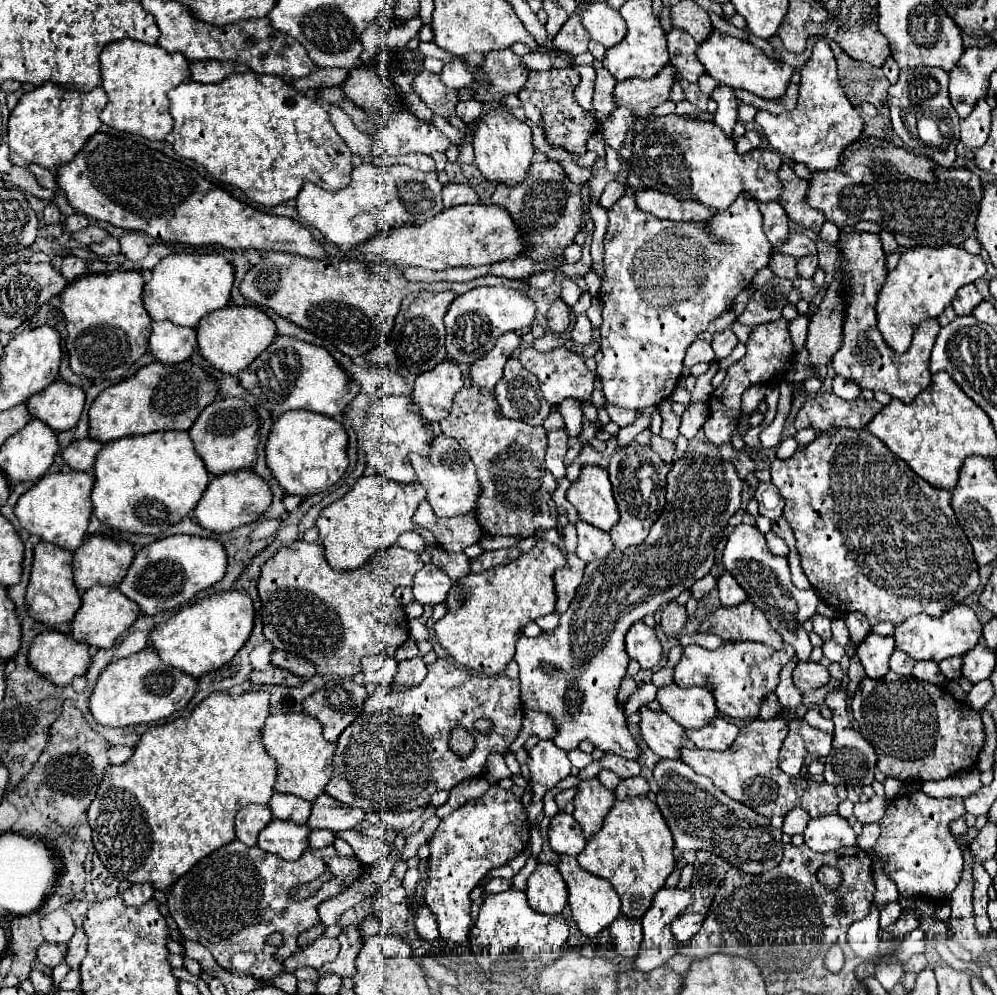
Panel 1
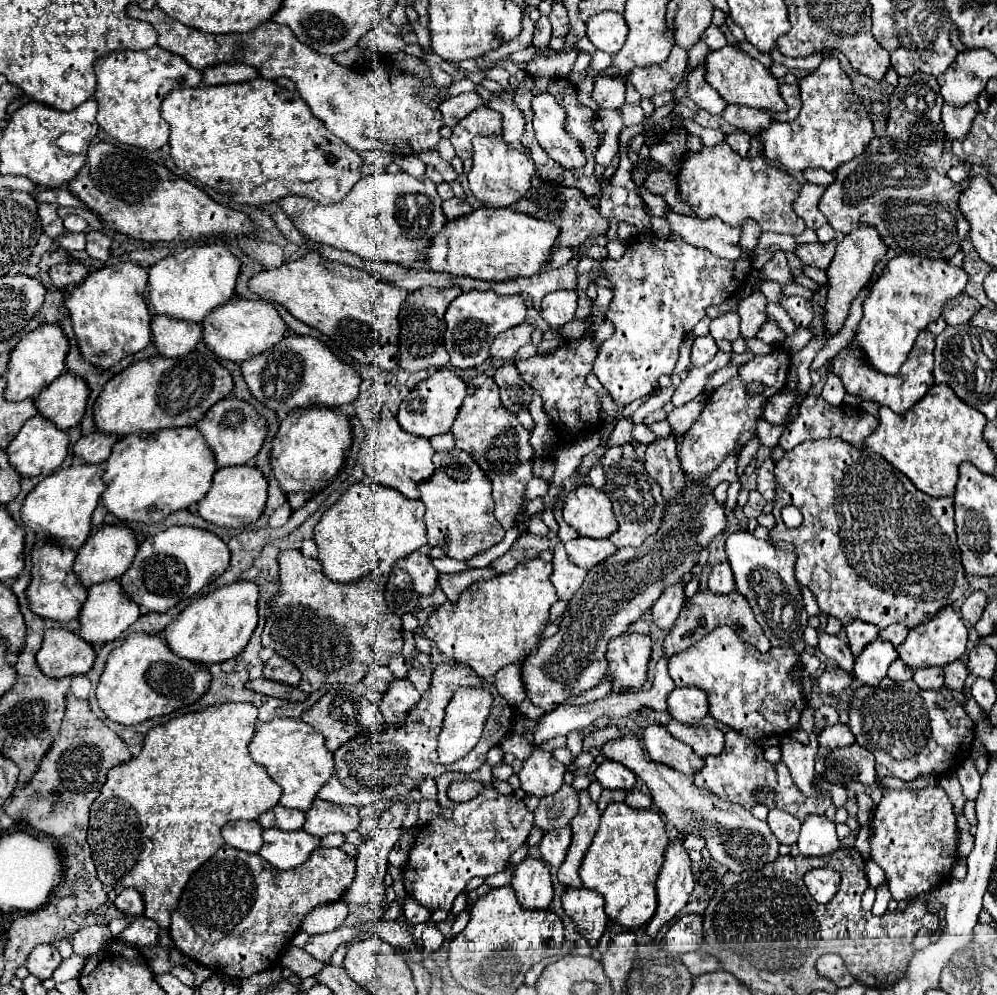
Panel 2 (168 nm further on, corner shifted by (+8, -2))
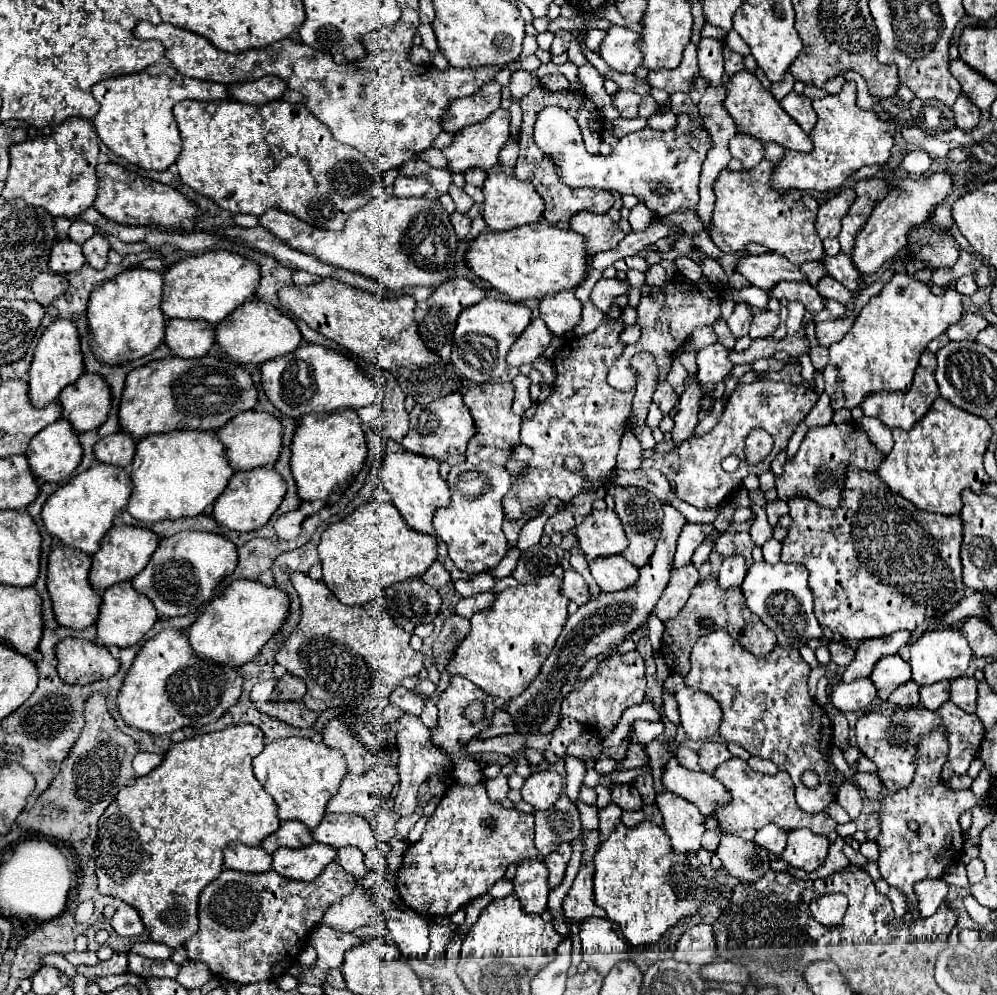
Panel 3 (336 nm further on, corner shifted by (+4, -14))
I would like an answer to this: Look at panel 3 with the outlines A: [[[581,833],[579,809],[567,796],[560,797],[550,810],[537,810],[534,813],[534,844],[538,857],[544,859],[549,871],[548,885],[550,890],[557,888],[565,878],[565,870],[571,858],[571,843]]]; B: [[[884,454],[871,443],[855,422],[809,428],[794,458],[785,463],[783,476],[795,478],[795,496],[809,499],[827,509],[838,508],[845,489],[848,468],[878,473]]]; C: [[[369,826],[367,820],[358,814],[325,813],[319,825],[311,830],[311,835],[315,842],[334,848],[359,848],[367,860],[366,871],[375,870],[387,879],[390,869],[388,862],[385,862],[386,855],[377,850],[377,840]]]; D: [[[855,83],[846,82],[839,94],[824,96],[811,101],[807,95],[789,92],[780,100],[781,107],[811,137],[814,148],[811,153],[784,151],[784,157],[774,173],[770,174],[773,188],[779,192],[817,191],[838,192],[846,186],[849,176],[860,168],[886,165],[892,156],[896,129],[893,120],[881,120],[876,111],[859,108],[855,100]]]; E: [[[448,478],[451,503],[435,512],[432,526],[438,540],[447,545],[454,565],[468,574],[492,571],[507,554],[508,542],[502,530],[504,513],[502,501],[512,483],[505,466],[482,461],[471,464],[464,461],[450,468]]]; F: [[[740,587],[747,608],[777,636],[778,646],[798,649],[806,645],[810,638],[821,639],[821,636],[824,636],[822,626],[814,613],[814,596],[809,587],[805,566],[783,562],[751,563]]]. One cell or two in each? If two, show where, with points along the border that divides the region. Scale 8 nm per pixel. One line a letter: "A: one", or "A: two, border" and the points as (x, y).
A: two, border (569, 843), (562, 842), (542, 857)
B: one
C: one
D: two, border (812, 101), (811, 104), (816, 115), (816, 121), (807, 134)
E: one
F: one

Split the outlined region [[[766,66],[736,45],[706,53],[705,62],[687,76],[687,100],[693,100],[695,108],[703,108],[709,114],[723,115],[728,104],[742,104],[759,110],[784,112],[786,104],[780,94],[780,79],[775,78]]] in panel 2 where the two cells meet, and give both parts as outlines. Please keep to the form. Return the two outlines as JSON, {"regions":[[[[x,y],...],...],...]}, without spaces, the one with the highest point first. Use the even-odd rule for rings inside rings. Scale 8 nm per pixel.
{"regions":[[[[736,45],[723,46],[721,49],[706,53],[705,80],[715,88],[728,104],[742,104],[759,110],[784,112],[786,104],[780,94],[780,79],[775,78],[766,66],[741,50]]],[[[699,65],[697,69],[690,72],[687,76],[688,86],[687,100],[693,100],[695,108],[703,108],[709,114],[723,115],[728,103],[716,92],[715,88],[711,87],[705,80],[704,65]]]]}

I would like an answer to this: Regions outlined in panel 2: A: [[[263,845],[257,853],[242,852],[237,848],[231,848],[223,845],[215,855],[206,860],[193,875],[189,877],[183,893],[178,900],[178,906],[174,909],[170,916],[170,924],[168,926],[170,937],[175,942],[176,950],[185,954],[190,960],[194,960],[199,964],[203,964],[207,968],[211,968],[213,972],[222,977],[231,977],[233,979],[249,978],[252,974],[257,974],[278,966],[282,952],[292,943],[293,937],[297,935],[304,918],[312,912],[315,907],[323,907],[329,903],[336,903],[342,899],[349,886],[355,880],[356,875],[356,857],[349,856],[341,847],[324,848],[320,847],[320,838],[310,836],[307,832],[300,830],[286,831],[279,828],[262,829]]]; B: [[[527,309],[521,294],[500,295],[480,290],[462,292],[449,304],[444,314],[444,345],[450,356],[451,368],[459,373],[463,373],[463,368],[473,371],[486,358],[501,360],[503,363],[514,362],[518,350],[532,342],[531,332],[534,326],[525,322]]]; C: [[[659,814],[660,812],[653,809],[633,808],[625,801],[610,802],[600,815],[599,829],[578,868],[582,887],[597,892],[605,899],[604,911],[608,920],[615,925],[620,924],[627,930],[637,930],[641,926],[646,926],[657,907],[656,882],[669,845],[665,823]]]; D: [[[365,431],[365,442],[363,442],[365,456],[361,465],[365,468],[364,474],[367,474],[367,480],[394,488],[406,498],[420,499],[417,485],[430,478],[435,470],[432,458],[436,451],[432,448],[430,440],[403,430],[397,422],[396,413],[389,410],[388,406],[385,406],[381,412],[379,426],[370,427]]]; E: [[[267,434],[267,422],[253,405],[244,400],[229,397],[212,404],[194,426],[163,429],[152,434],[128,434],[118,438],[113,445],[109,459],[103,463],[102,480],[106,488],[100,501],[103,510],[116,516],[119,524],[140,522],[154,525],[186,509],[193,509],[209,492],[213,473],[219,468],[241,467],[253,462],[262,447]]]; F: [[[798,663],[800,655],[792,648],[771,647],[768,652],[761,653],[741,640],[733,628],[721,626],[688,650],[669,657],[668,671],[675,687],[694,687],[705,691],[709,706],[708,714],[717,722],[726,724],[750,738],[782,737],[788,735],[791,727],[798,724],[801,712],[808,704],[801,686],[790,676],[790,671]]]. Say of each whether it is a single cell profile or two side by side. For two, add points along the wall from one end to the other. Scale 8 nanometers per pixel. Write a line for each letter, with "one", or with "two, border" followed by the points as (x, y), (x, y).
A: two, border (319, 847), (302, 863), (290, 869), (279, 869), (255, 853)
B: two, border (525, 323), (519, 323), (516, 326), (503, 330), (492, 341), (488, 350), (488, 357)
C: one
D: one
E: two, border (195, 426), (202, 435), (213, 458), (213, 463), (217, 468)
F: one

